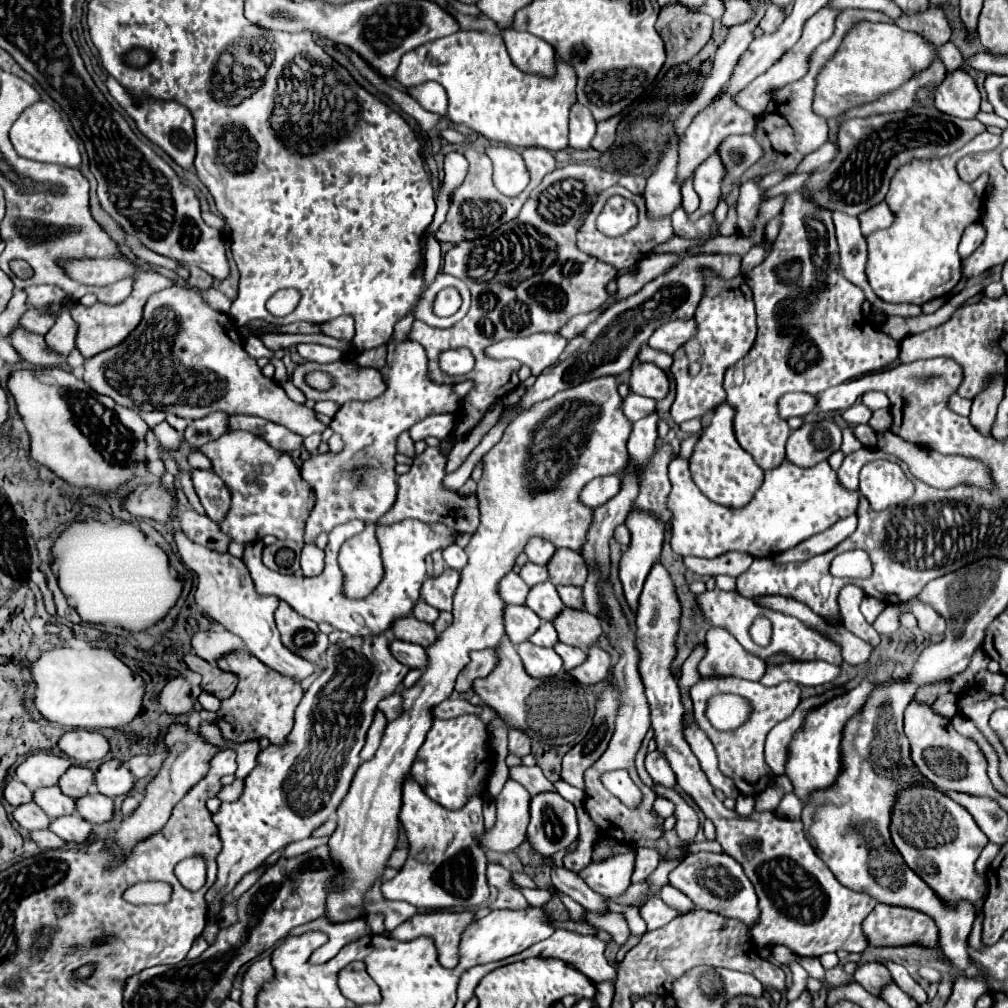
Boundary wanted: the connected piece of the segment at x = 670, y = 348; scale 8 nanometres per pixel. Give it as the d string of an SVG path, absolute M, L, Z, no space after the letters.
M690 319L690 321L670 321L670 323L660 325L654 331L648 345L652 349L664 351L664 353L674 353L680 345L684 345L688 339L692 339L694 333L696 333L694 319Z

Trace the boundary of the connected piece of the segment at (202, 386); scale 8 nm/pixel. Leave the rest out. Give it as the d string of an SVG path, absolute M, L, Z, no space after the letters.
M178 285L164 289L160 293L154 293L148 299L144 307L142 323L122 345L86 359L84 381L96 393L108 395L116 403L138 411L158 409L164 413L174 413L184 419L200 419L216 411L224 411L228 415L232 413L258 415L272 423L280 423L292 433L298 433L302 437L308 437L312 433L322 433L326 429L326 425L322 425L316 419L314 409L294 403L292 399L288 399L284 389L274 379L268 379L262 375L262 371L256 365L256 359L252 359L244 351L242 337L234 329L234 321L226 313L210 309L206 303L200 301L200 295L196 291L182 289Z

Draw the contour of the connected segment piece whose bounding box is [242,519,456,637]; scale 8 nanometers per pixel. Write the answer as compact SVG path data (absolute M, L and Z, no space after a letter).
M404 519L400 523L392 525L376 525L376 537L382 549L382 565L384 565L384 577L378 583L378 587L364 599L350 599L344 595L344 575L338 565L338 551L342 543L360 533L364 529L362 521L348 521L344 525L338 525L328 535L326 545L326 565L324 571L316 577L296 577L294 574L281 574L270 571L262 565L262 541L246 545L244 551L244 563L252 575L252 581L256 585L256 591L262 595L276 595L278 599L286 601L294 611L300 615L316 621L316 623L330 623L334 629L344 631L352 637L368 637L368 635L380 635L394 623L396 617L406 617L412 613L412 607L416 605L420 597L420 585L426 579L426 565L424 559L436 551L446 549L454 543L456 533L448 529L446 525L426 525L416 519Z

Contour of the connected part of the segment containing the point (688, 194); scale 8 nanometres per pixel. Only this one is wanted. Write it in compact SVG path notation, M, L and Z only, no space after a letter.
M692 177L686 179L686 183L682 185L682 205L684 205L686 213L696 211L696 207L698 207L698 195L696 195L696 191L694 191Z

